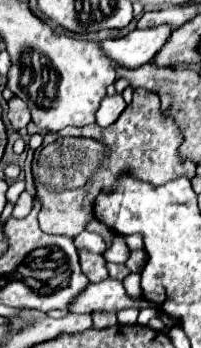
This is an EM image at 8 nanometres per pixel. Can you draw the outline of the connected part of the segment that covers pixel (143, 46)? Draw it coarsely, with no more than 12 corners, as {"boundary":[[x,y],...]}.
{"boundary":[[175,27],[135,29],[101,41],[115,65],[135,69],[153,61]]}

